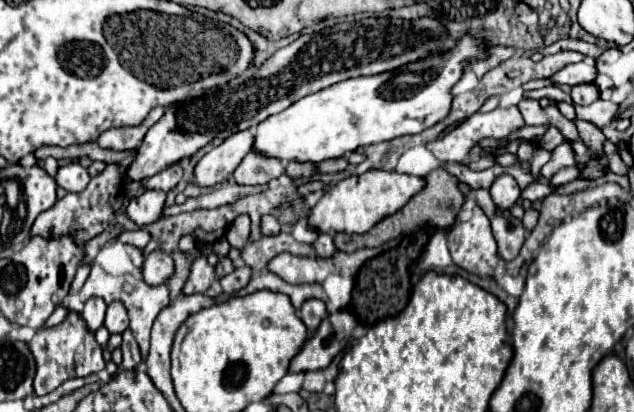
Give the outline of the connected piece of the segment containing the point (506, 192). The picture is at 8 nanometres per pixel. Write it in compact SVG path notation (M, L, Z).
M500 175L494 181L494 185L490 187L490 195L492 195L494 203L502 211L506 211L520 199L520 187L518 187L518 183L510 175Z

